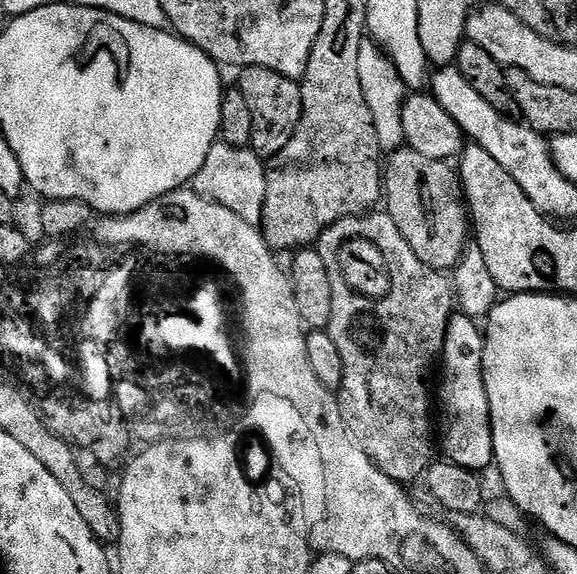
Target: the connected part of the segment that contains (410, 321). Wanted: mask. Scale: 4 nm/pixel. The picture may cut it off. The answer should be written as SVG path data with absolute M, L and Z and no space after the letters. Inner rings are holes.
M387 211L365 213L363 217L347 217L334 223L321 235L318 248L322 263L330 275L330 287L334 291L334 311L330 311L327 332L342 354L342 387L338 391L340 414L356 446L370 458L392 481L409 483L425 476L432 457L432 413L434 417L434 397L428 394L428 380L432 368L437 368L444 352L444 340L448 334L448 324L454 315L453 282L441 270L431 269L406 243L398 223ZM350 240L372 241L382 251L392 277L396 277L396 293L392 301L384 305L368 305L360 297L348 293L348 285L340 281L342 267L339 265L339 252Z

